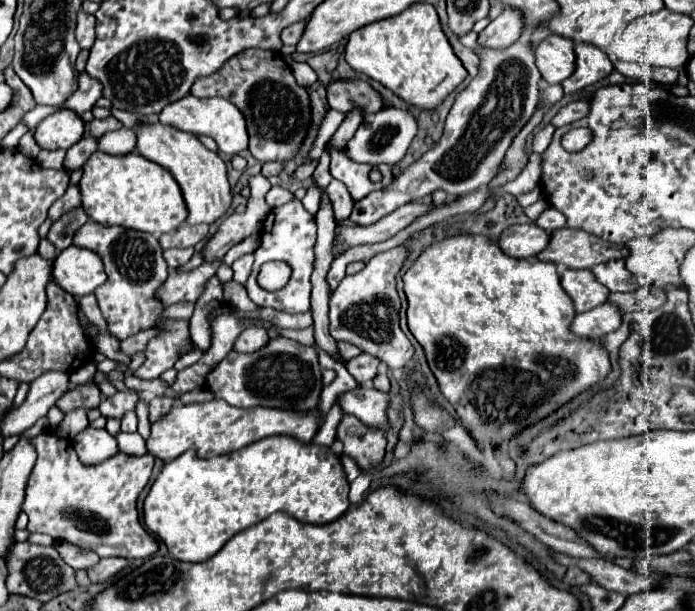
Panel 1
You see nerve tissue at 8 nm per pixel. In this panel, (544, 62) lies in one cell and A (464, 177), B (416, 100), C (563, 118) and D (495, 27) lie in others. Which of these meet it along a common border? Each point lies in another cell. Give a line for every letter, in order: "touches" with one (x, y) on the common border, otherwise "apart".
A: touches (536, 65)
B: apart
C: apart
D: apart

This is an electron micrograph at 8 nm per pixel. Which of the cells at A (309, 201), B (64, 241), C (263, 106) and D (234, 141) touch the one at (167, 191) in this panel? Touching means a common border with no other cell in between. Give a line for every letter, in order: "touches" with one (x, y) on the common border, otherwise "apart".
A: apart
B: touches (85, 211)
C: apart
D: apart

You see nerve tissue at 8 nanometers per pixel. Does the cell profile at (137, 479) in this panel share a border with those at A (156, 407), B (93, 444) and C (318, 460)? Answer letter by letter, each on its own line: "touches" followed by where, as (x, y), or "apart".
A: apart
B: touches (89, 465)
C: touches (150, 532)

